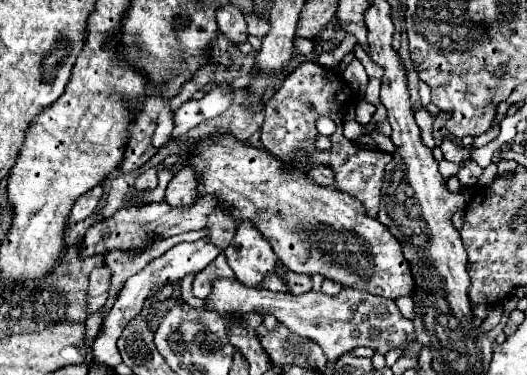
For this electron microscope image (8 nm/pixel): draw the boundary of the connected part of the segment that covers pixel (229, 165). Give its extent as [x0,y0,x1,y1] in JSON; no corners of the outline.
[185,136,413,300]

